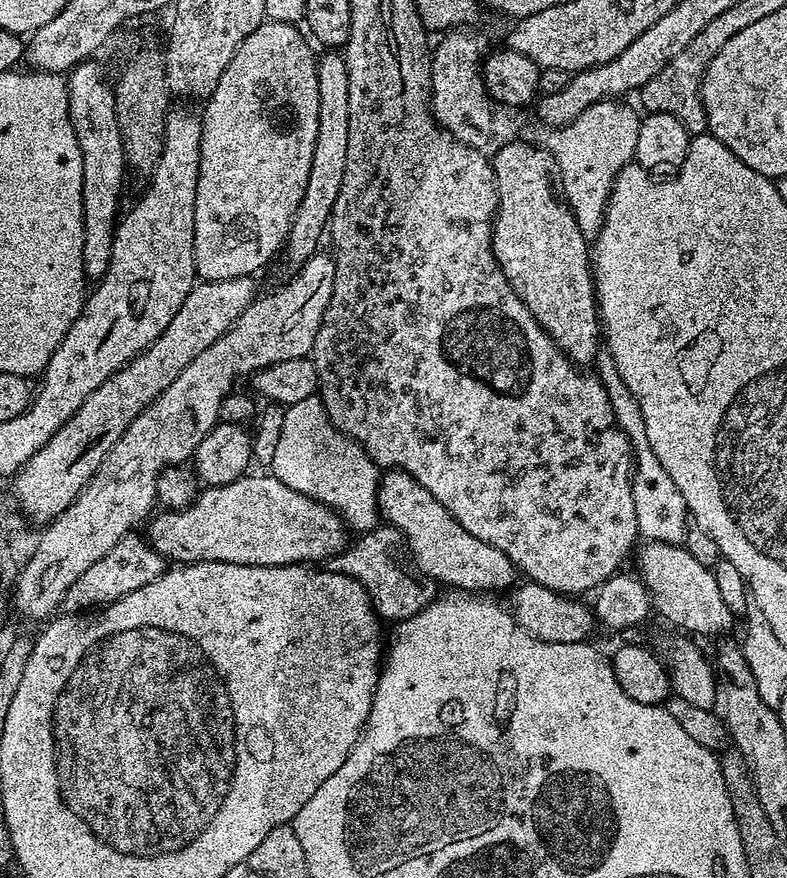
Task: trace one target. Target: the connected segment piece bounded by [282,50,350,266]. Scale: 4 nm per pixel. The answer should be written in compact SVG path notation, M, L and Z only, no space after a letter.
M336 50L323 53L316 62L318 72L318 138L314 138L314 158L310 162L310 178L306 182L306 194L298 202L298 210L288 230L288 238L282 249L292 266L305 264L317 255L320 239L325 239L328 221L342 186L342 174L346 174L346 141L350 138L350 88L346 74L346 62Z

